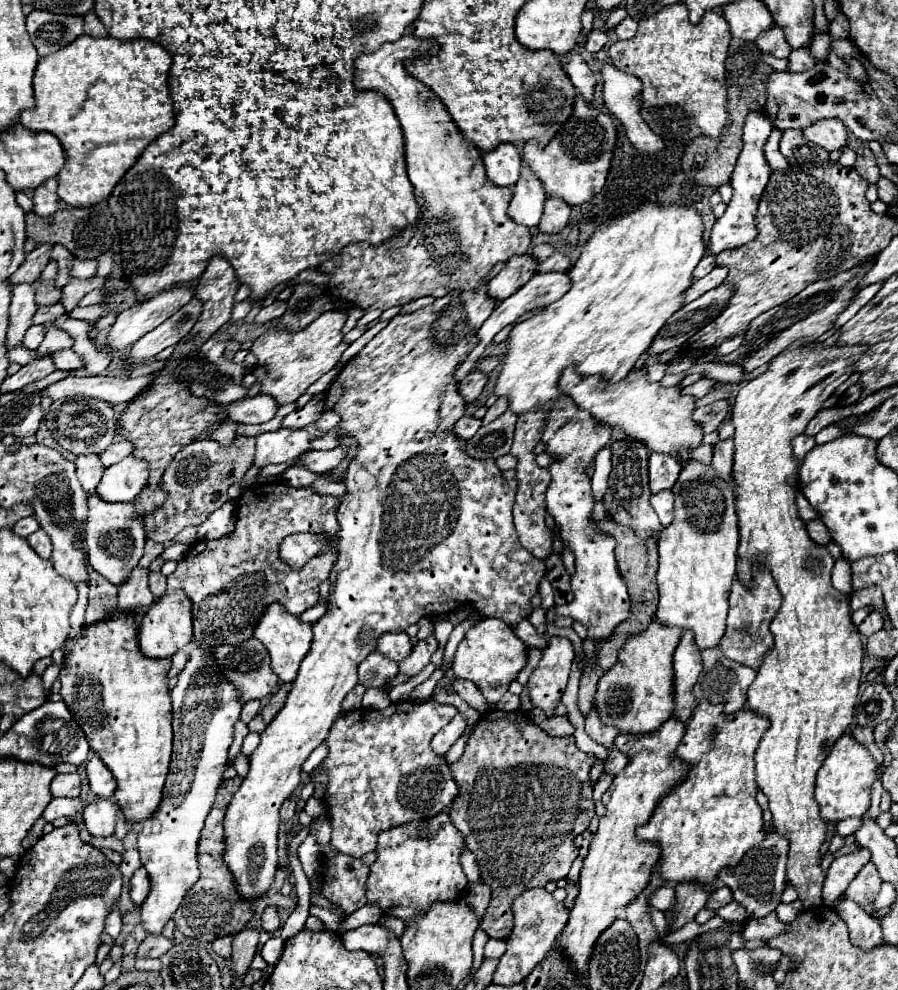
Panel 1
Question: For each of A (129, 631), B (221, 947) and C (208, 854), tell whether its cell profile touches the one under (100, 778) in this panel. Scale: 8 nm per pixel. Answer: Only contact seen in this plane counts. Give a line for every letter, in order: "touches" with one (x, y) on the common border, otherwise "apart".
A: touches (108, 769)
B: apart
C: apart

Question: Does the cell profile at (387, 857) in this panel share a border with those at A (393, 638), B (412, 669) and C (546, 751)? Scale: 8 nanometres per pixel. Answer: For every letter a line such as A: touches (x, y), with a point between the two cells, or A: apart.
A: apart
B: apart
C: touches (457, 829)

